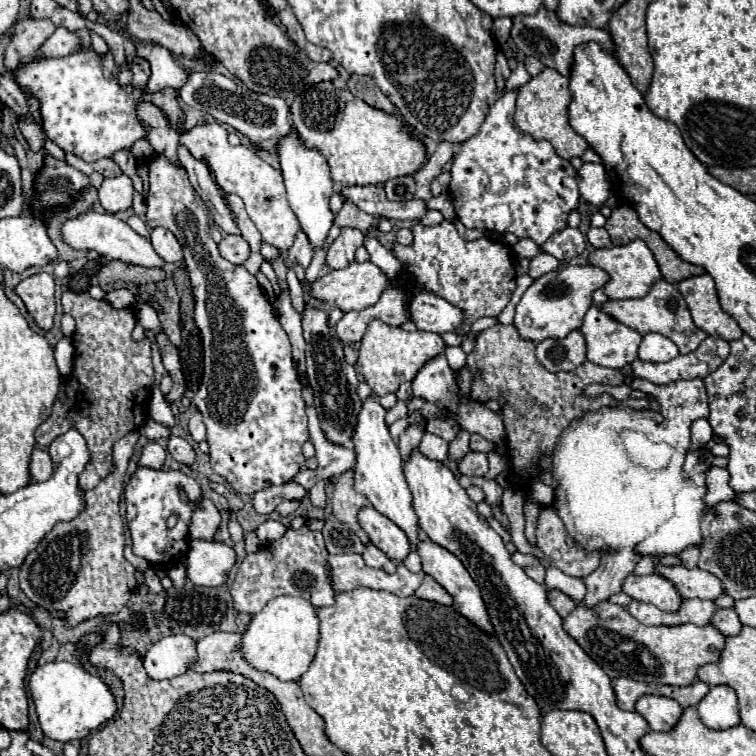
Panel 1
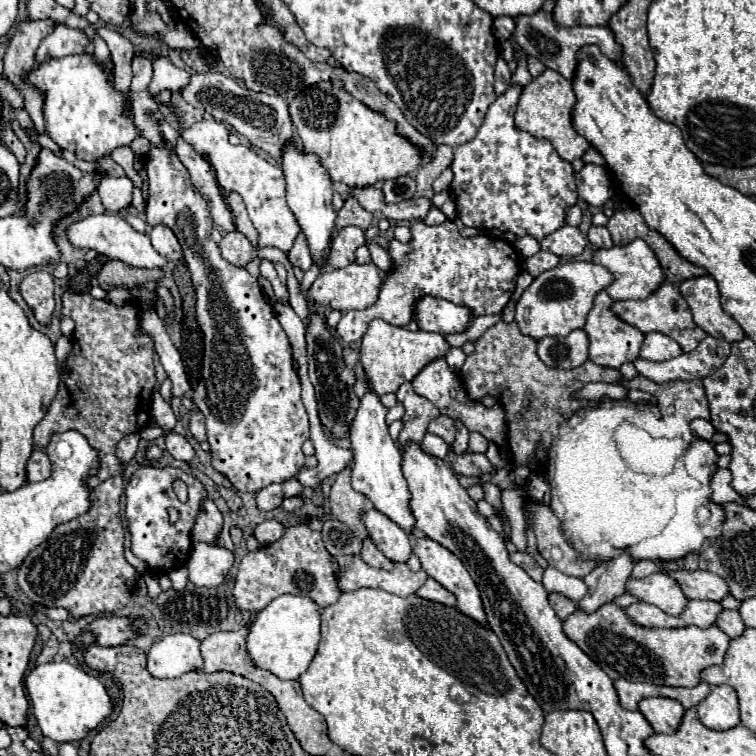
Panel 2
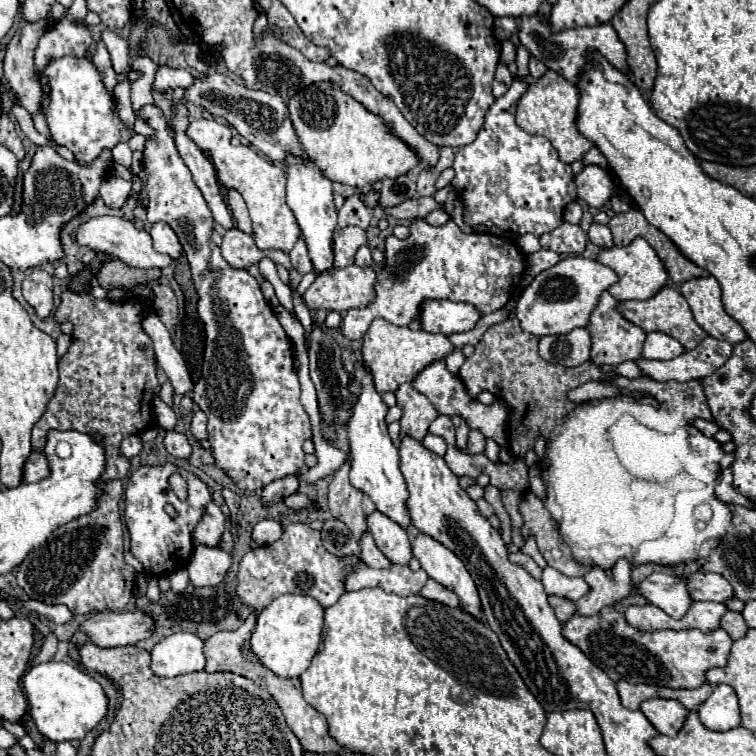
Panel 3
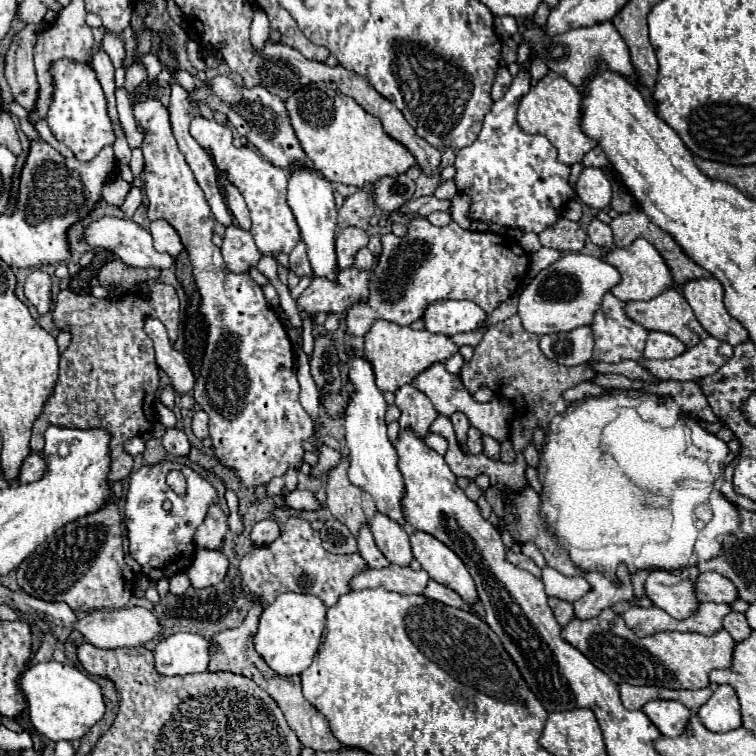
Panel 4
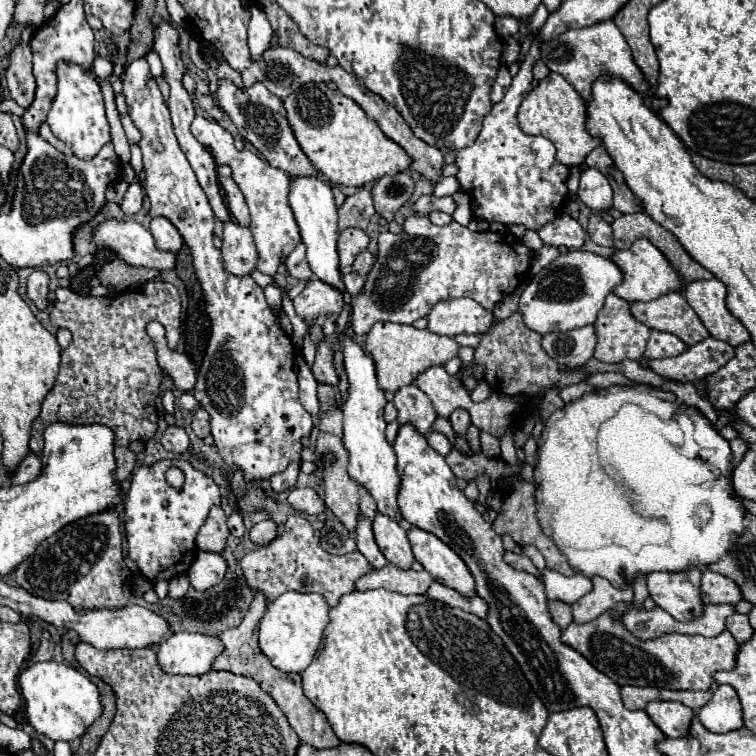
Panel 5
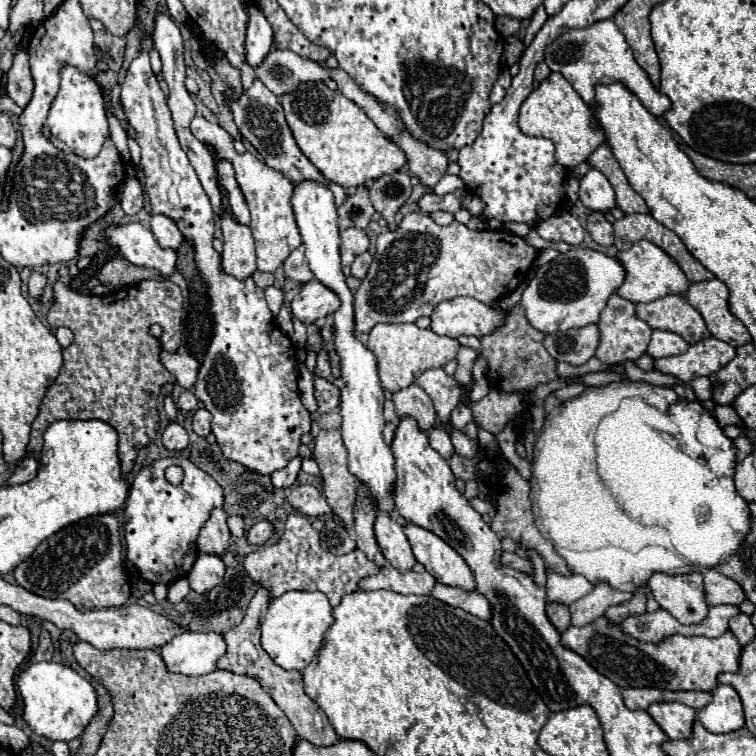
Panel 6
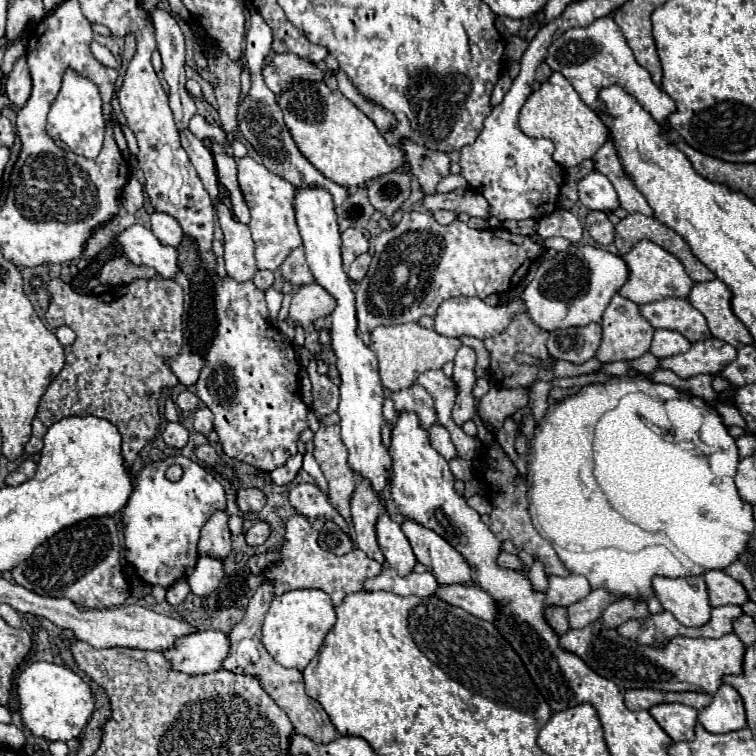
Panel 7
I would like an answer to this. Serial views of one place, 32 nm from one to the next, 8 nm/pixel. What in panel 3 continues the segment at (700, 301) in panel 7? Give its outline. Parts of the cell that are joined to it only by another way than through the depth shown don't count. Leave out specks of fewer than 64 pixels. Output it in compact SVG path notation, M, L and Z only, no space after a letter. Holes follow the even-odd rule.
M712 276L688 280L680 286L680 292L688 300L694 320L710 336L726 340L730 344L738 344L746 338L744 328L724 312L720 302L720 284Z

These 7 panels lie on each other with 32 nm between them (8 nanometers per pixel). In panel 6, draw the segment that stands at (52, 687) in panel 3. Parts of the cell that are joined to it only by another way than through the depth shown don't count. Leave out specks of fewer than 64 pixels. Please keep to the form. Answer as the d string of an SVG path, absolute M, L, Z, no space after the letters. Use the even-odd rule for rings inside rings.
M36 662L24 668L18 676L18 692L24 702L24 720L28 726L50 740L70 742L78 738L90 720L98 714L96 688L76 670L56 662Z

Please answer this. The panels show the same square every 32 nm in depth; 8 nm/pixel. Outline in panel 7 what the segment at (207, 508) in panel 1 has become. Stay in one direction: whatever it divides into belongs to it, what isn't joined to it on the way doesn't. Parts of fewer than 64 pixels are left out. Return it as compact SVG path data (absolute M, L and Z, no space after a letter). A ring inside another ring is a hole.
M214 512L210 520L204 524L198 540L198 552L202 556L214 556L224 560L230 554L230 530L228 530L228 514Z

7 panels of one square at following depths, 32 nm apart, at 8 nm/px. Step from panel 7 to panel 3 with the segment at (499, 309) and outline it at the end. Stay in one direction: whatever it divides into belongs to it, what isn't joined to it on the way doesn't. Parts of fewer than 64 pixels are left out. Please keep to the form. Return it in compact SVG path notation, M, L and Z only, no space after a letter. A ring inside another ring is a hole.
M424 300L418 316L426 332L440 332L446 336L470 330L478 318L480 314L474 306L450 300Z

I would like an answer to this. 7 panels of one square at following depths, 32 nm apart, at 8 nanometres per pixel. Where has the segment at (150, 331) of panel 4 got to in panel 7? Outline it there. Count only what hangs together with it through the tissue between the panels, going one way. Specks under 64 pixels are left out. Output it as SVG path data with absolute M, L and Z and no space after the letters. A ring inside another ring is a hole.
M186 344L181 349L176 358L168 358L166 360L168 368L172 368L172 372L178 376L178 382L182 386L192 386L199 377L200 368L204 366L204 358L200 354L186 351Z

